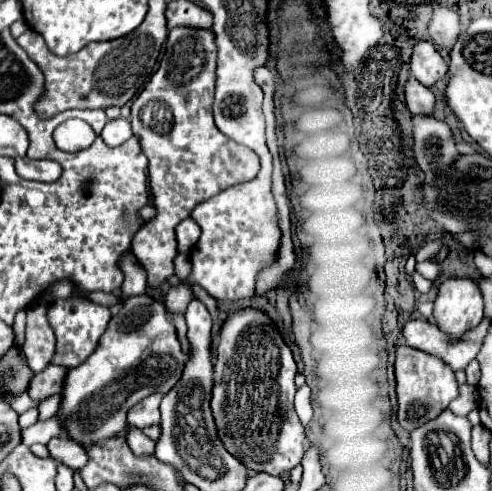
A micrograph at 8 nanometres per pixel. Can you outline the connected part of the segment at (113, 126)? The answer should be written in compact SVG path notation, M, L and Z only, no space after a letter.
M125 119L109 121L109 123L105 125L105 129L101 131L103 141L105 141L107 145L111 145L111 147L117 147L117 145L125 143L131 135L133 135L133 133L131 133L131 125L129 125L129 121L125 121Z

